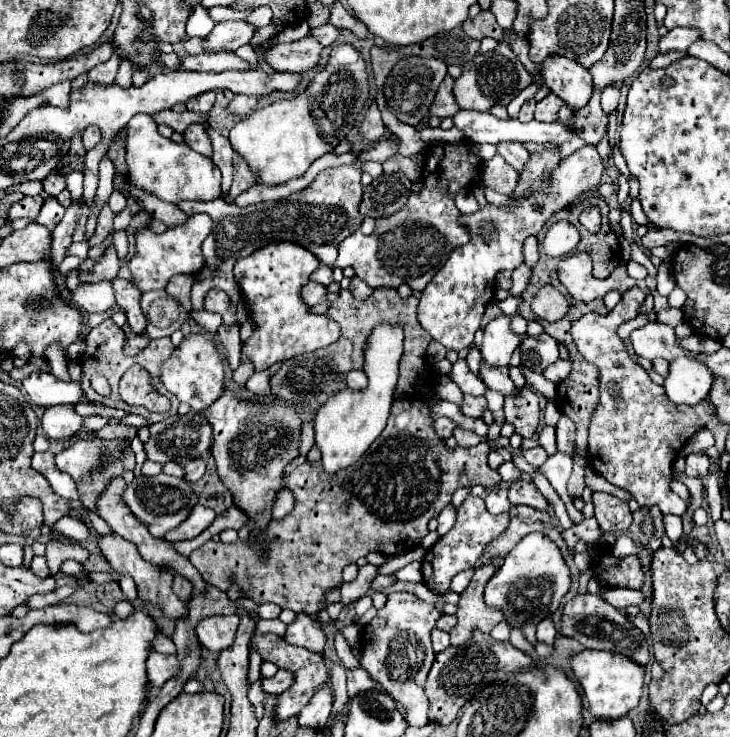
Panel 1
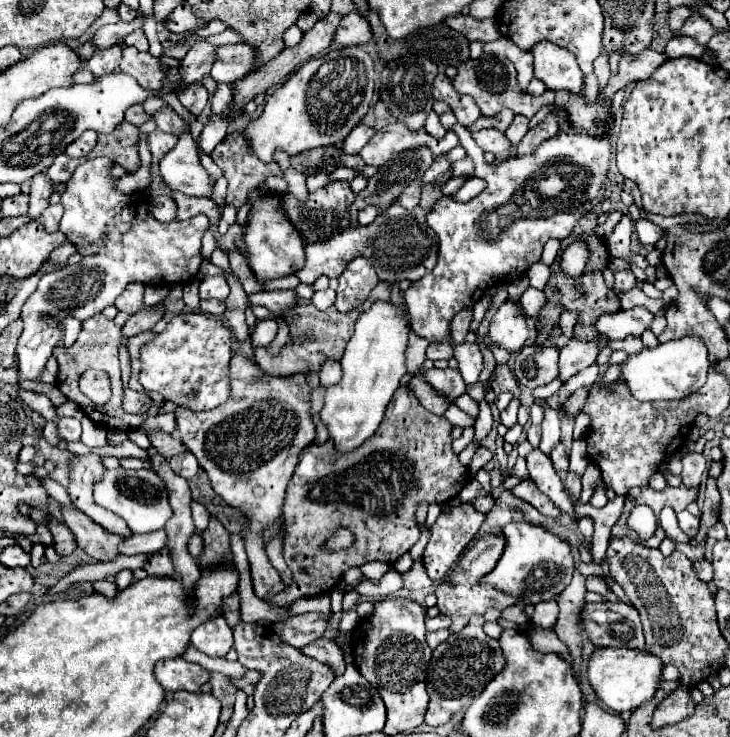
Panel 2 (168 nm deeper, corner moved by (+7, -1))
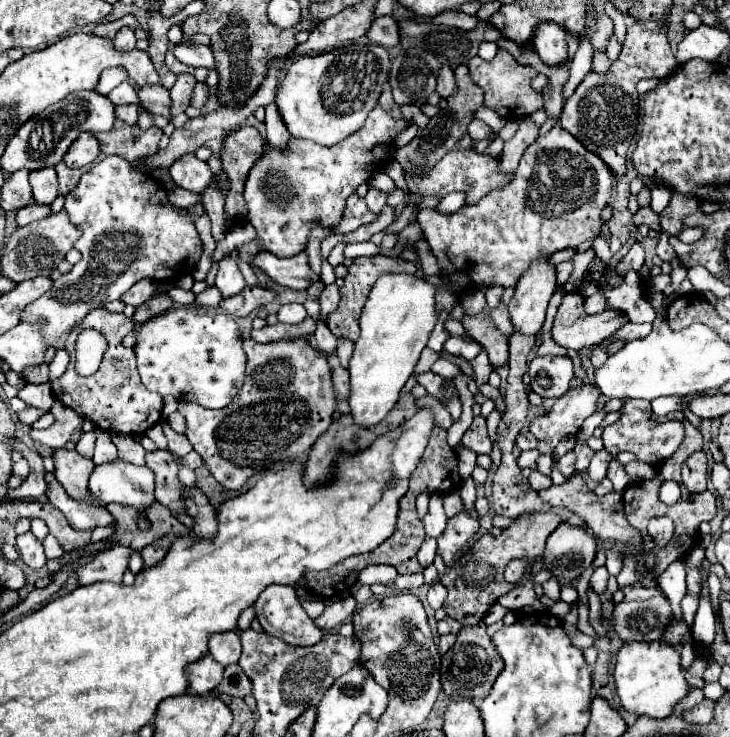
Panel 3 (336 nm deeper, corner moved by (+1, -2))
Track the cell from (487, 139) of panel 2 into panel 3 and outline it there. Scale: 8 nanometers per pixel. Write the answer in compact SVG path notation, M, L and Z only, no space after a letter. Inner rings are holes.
M472 119L472 121L470 121L468 135L470 135L474 141L480 141L480 139L484 139L484 137L490 135L490 127L488 127L484 121L480 121L480 119Z

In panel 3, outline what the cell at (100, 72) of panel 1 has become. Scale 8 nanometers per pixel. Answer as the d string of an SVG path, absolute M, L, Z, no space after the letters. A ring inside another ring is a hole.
M122 27L114 37L114 47L118 51L132 51L136 47L136 33L134 27Z

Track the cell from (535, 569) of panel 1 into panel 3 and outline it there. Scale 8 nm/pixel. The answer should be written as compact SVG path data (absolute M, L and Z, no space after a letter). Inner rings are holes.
M562 523L546 541L544 563L548 563L548 569L556 577L562 575L564 579L576 579L592 565L598 543L598 537L584 527Z

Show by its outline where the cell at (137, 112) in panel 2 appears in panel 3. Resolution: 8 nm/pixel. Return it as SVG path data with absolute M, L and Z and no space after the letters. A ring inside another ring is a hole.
M130 103L130 105L116 105L116 117L122 119L128 125L134 125L138 121L138 105Z

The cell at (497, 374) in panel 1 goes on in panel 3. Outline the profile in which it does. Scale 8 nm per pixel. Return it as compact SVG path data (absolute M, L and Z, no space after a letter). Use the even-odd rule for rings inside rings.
M462 335L462 337L448 337L446 343L444 343L444 351L472 361L472 359L482 351L482 345L476 343L476 341L474 341L472 337L468 337L468 335Z

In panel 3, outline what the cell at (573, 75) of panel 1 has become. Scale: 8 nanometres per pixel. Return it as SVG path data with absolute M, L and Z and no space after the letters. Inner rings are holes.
M554 21L538 25L532 43L536 47L536 53L542 57L546 65L562 65L568 61L566 31L560 25L554 25Z

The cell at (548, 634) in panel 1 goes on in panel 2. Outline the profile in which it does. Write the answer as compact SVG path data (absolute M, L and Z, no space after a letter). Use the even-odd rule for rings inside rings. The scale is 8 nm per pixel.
M548 600L548 602L540 602L534 606L532 622L540 628L552 628L556 624L556 616L558 616L556 600Z

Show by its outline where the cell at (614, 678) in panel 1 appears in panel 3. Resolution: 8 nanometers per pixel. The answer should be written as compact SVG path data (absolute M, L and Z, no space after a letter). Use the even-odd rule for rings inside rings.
M650 641L650 643L626 643L616 655L616 691L622 701L622 707L636 715L648 717L668 717L678 701L682 701L690 685L684 677L682 657L678 649L664 641Z

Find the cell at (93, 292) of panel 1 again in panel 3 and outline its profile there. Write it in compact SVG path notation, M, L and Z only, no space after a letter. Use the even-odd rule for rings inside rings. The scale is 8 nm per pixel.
M118 155L102 159L88 173L84 173L78 187L66 195L64 207L70 215L70 221L82 229L82 237L74 243L74 247L82 253L82 261L74 265L68 275L54 279L52 289L22 311L22 321L30 321L42 327L42 335L48 347L52 347L62 333L68 333L78 321L82 321L94 307L102 307L108 301L120 299L136 281L144 277L154 281L180 279L182 275L190 275L200 261L202 241L194 227L194 219L184 215L176 205L168 201L168 193L158 179L146 173L136 173Z

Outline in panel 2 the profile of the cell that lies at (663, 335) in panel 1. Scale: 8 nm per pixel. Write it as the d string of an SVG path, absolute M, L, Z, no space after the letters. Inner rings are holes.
M636 306L632 310L620 310L614 314L600 316L596 322L596 328L598 328L598 334L606 334L612 340L624 340L628 336L642 338L644 330L650 328L652 318L654 316L646 308Z

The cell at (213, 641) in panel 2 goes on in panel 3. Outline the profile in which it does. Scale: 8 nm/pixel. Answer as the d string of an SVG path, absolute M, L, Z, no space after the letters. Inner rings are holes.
M232 631L212 635L208 645L210 645L210 655L218 663L222 663L224 667L236 663L238 657L240 657L240 637L236 633L232 633Z

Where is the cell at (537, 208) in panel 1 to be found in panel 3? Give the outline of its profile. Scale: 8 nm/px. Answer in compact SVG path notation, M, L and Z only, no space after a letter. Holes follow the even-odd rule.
M554 125L546 135L540 135L536 143L524 151L514 179L504 189L492 191L474 207L466 205L452 215L442 215L436 209L422 209L418 213L422 233L440 261L442 275L450 281L450 289L438 289L436 309L452 311L456 299L468 287L514 287L534 259L552 255L566 247L576 247L600 235L600 211L612 197L612 185L616 185L616 179L604 161L590 153L578 139L570 137L570 133L566 133L560 125Z

